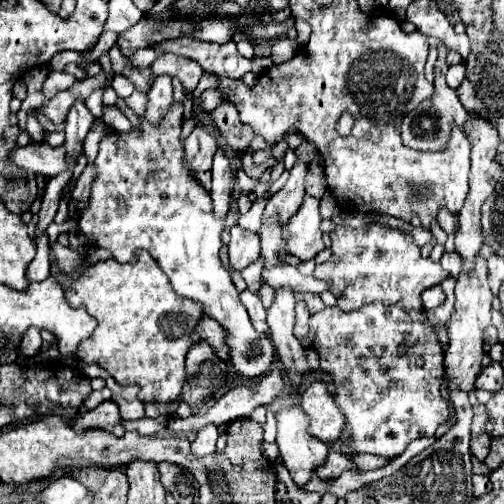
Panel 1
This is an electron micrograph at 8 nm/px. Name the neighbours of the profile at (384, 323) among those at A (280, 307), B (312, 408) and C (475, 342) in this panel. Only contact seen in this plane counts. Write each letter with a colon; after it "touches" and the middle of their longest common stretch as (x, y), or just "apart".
A: touches (318, 355)
B: touches (339, 408)
C: touches (443, 359)

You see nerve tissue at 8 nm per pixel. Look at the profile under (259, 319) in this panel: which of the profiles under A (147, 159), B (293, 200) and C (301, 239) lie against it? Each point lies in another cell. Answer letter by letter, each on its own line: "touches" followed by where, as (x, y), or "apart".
A: touches (246, 311)
B: apart
C: apart

